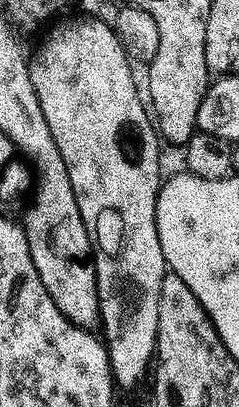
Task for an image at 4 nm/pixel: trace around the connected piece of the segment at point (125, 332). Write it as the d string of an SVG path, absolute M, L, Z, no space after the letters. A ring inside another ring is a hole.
M94 16L80 22L67 22L48 36L47 43L40 48L36 58L34 55L30 59L30 64L33 88L37 88L37 100L41 100L41 112L45 112L45 120L49 120L49 132L53 132L57 148L61 148L65 168L69 168L77 208L81 208L85 228L91 237L101 330L107 333L105 345L111 358L111 374L120 391L135 390L146 374L148 377L157 358L161 288L169 273L157 232L157 204L164 177L163 158L159 155L161 135L145 105L144 95L143 98L139 95L139 86L131 71L133 63L127 57L115 27L99 22Z

